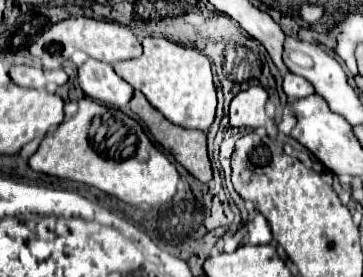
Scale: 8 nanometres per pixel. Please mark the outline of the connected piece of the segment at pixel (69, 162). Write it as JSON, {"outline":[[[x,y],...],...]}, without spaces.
{"outline":[[[82,99],[78,103],[78,113],[70,119],[58,125],[58,129],[52,135],[46,135],[38,147],[38,151],[28,159],[28,165],[34,171],[62,177],[62,179],[72,179],[80,181],[86,185],[92,185],[112,197],[118,197],[120,201],[128,205],[162,205],[170,201],[176,193],[178,185],[178,171],[176,167],[168,161],[168,157],[152,145],[148,135],[142,129],[142,137],[138,137],[136,147],[128,149],[128,157],[122,161],[118,159],[108,159],[100,155],[94,145],[90,143],[90,125],[94,117],[102,117],[110,109],[92,101],[92,99]]]}

